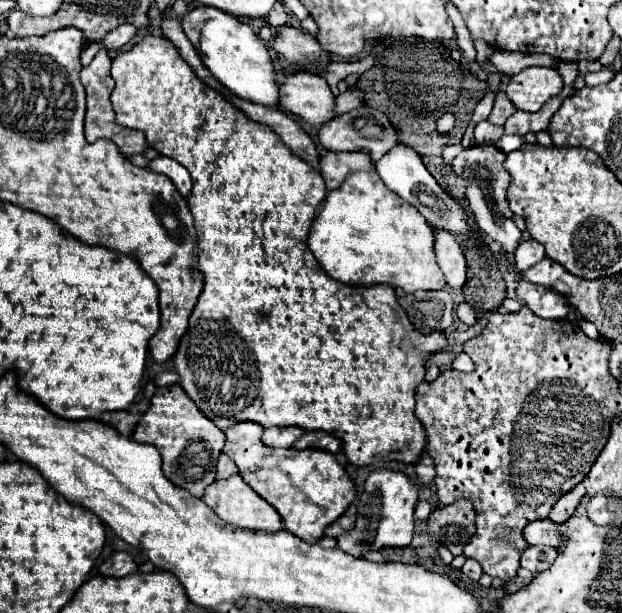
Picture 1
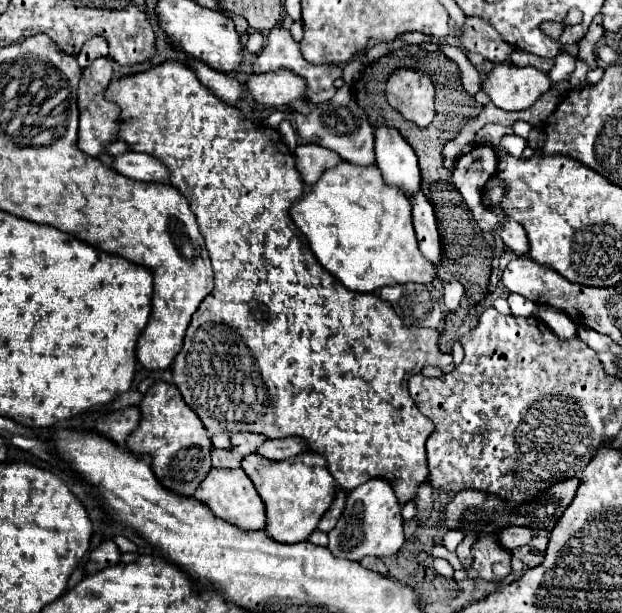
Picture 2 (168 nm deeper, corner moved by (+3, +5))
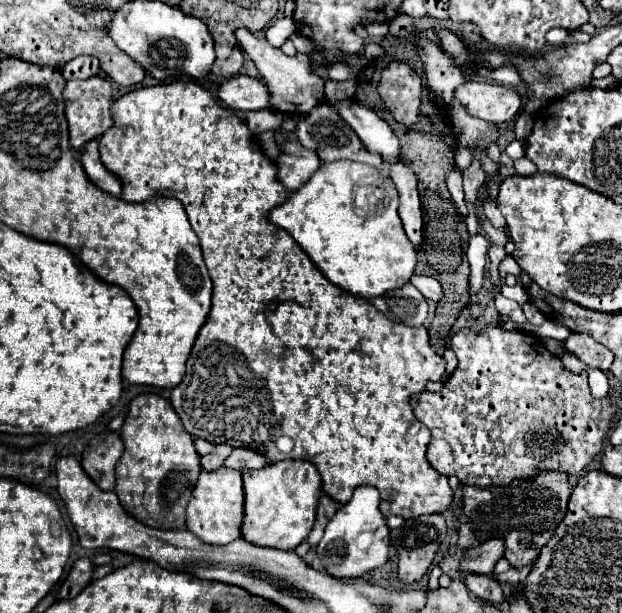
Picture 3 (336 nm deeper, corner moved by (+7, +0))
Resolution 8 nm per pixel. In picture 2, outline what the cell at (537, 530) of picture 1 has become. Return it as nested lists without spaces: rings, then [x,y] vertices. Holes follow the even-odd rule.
[[[504,528],[498,534],[498,544],[506,550],[514,550],[520,548],[522,544],[526,544],[526,540],[530,540],[532,530],[530,528]]]

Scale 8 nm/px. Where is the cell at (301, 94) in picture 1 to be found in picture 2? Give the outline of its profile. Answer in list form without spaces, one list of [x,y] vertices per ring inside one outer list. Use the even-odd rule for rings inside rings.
[[[278,70],[278,72],[268,72],[268,74],[252,74],[246,80],[246,90],[252,94],[254,102],[266,106],[266,108],[284,108],[286,104],[294,102],[294,100],[302,100],[302,92],[306,92],[306,82],[298,76],[294,76],[292,72],[286,70]]]

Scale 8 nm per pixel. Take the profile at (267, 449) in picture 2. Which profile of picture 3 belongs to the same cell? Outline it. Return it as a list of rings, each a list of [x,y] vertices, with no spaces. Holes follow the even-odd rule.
[[[234,449],[234,453],[228,457],[228,461],[224,463],[230,469],[260,469],[266,467],[270,461],[266,461],[266,457],[262,457],[262,453],[254,453],[250,449]]]

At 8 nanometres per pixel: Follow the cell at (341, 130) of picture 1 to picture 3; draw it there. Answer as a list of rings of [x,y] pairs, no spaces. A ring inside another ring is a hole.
[[[322,103],[316,109],[312,109],[308,115],[304,115],[298,121],[296,127],[296,137],[298,141],[306,147],[318,153],[318,157],[322,161],[356,161],[356,163],[366,163],[372,167],[380,167],[382,159],[370,151],[366,151],[366,147],[362,145],[360,137],[354,133],[354,129],[350,129],[350,125],[346,125],[346,121],[342,121],[338,109],[334,105]]]

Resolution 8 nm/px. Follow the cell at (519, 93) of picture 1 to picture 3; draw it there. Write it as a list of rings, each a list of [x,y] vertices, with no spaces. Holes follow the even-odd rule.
[[[468,79],[454,93],[458,101],[468,107],[470,115],[494,125],[514,119],[522,105],[522,97],[516,89],[476,79]]]

